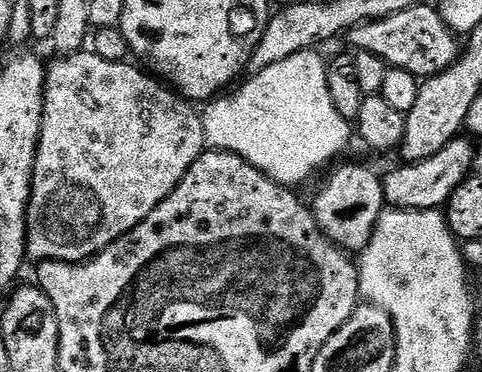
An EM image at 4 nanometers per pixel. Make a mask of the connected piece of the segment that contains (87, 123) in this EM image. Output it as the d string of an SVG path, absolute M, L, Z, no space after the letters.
M94 50L75 52L72 56L59 56L52 64L46 65L43 78L43 118L39 122L39 142L35 145L31 191L27 197L25 213L27 256L35 259L35 262L63 260L67 264L78 264L98 256L114 240L136 228L179 185L189 166L193 166L193 162L205 151L202 115L198 111L194 112L191 109L194 107L166 83L160 82L142 67L139 68L134 68L131 62L105 62L105 58L101 58Z

